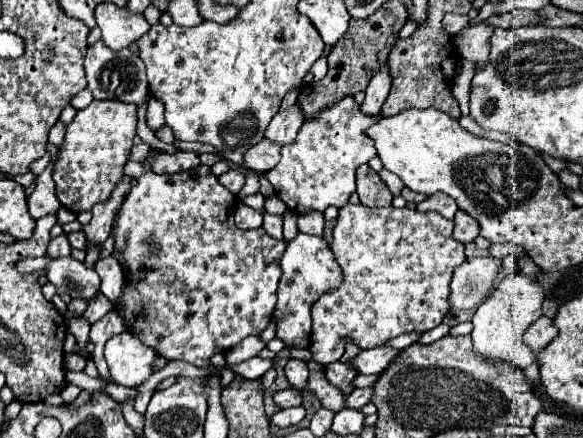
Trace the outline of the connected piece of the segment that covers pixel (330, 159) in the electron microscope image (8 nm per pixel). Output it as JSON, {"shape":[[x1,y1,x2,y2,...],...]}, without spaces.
{"shape":[[353,96,343,98,325,112,319,112,313,120,305,122,295,142,281,148,279,164,265,174,275,188,275,194,295,214,311,210,325,212,327,206,343,208,355,192,357,168,377,156,373,140,365,134,365,130,375,122,379,122,379,116,363,114]]}

